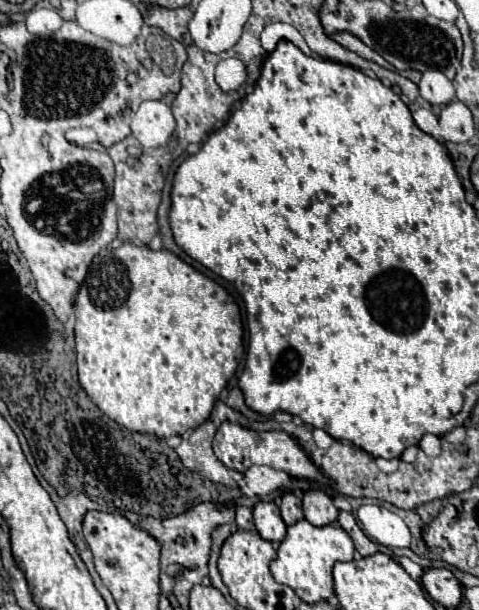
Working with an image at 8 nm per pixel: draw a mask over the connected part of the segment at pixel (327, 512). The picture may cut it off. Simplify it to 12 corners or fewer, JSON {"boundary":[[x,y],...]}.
{"boundary":[[320,490],[304,494],[304,516],[314,526],[336,522],[338,508]]}

